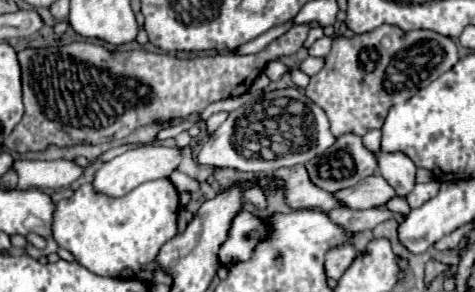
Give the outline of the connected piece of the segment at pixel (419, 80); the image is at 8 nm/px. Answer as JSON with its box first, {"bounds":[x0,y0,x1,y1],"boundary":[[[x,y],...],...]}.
{"bounds":[306,24,458,136],"boundary":[[[386,24],[386,26],[378,26],[372,32],[356,34],[352,38],[336,36],[330,54],[326,56],[326,66],[316,76],[310,78],[310,84],[306,86],[306,96],[314,100],[328,114],[330,132],[334,136],[342,136],[348,132],[364,136],[368,130],[380,128],[384,124],[384,118],[394,104],[402,104],[408,98],[412,98],[420,88],[434,82],[456,62],[458,62],[458,48],[452,38],[434,34],[432,30],[404,32],[398,26]]]}

